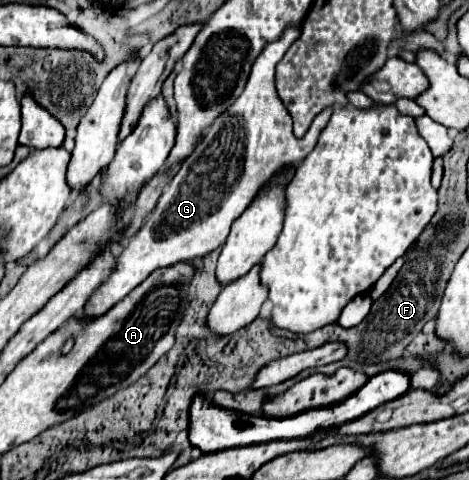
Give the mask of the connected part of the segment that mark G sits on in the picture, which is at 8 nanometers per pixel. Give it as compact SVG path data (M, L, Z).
M290 27L278 41L264 47L252 65L244 93L236 99L236 105L228 107L210 125L192 157L180 165L170 185L164 187L154 215L122 249L110 279L96 289L84 305L86 315L96 317L106 313L134 287L138 287L154 269L206 255L224 245L232 221L248 207L264 179L286 163L300 163L312 151L320 131L332 115L332 107L320 111L306 135L296 139L292 133L292 117L276 93L276 65L298 35L300 27Z

